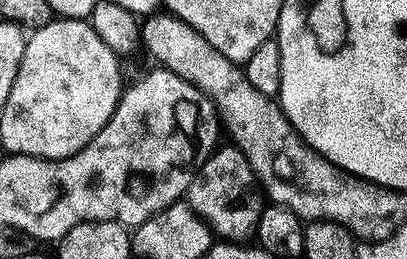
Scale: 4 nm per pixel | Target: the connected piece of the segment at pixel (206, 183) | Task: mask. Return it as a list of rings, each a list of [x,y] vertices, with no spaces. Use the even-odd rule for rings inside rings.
[[[232,145],[221,147],[205,164],[196,168],[190,178],[187,192],[189,207],[205,222],[210,232],[217,237],[228,237],[233,241],[245,241],[254,234],[261,212],[267,203],[257,181],[257,174],[251,169],[247,157]]]

